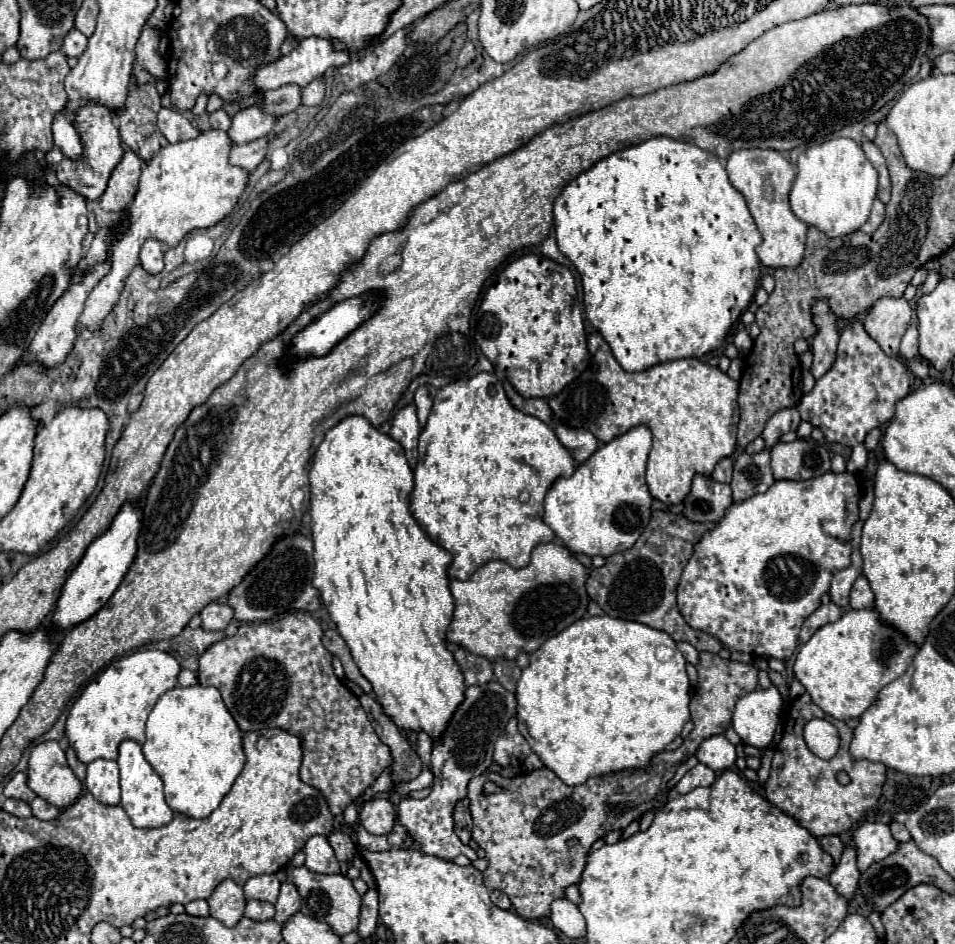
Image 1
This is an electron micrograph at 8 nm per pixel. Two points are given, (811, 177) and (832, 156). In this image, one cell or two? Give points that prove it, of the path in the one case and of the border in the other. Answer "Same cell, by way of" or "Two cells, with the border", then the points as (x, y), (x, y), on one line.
Same cell, by way of (821, 170)

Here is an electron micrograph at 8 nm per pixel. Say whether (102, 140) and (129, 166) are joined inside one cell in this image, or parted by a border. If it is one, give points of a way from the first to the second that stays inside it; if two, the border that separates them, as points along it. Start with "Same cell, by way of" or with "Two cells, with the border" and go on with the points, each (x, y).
Two cells, with the border (98, 203), (104, 191), (106, 191), (112, 171), (122, 160), (126, 149)

